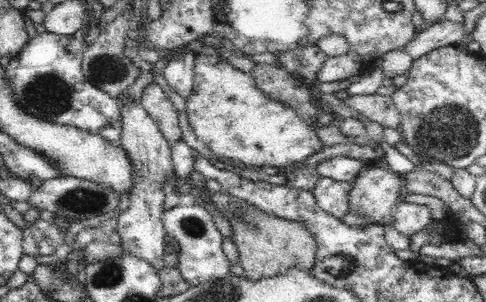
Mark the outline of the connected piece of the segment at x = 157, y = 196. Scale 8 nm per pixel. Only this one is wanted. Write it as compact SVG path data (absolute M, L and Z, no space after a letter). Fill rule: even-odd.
M123 92L118 96L123 124L121 146L128 153L132 163L134 187L132 187L129 208L118 217L117 231L126 252L152 264L160 274L166 268L163 256L167 234L163 227L163 213L167 193L163 188L167 186L167 181L173 174L173 157L171 145L152 117L141 107L139 98L140 96L136 96L136 100L129 100L125 98Z

